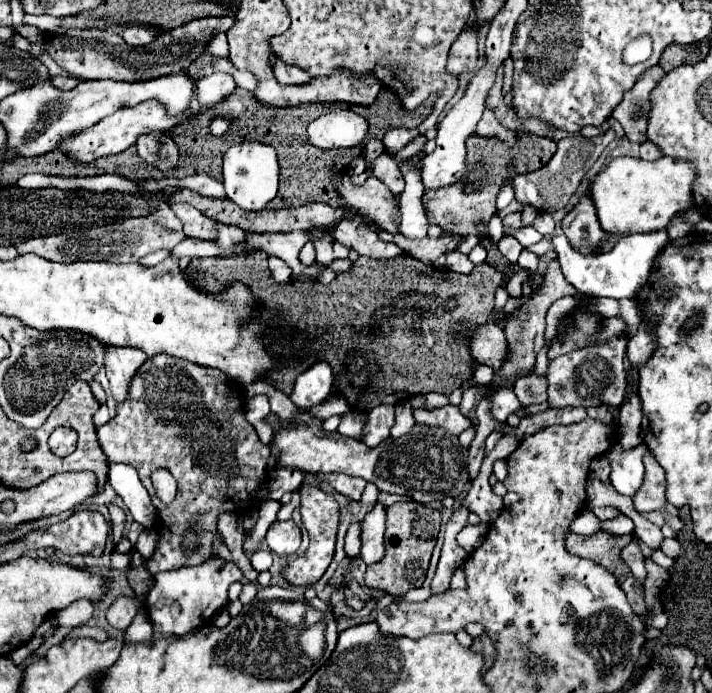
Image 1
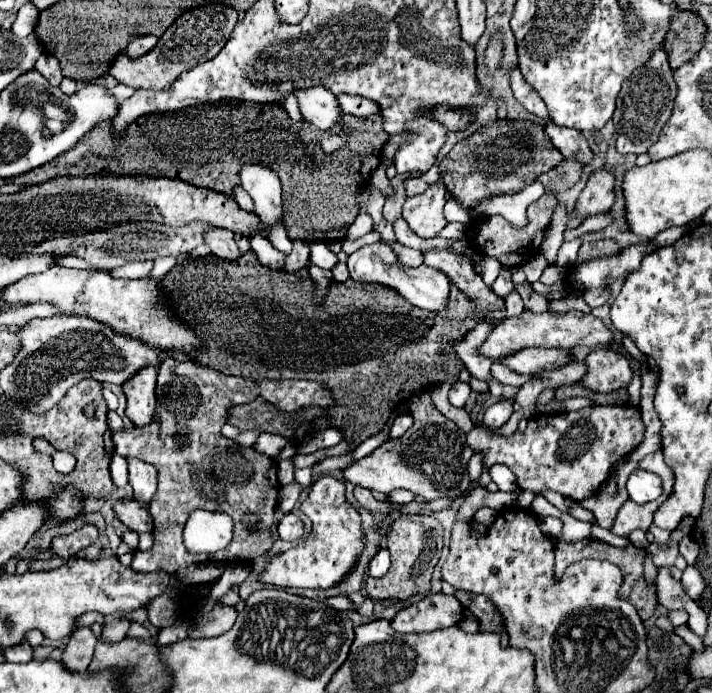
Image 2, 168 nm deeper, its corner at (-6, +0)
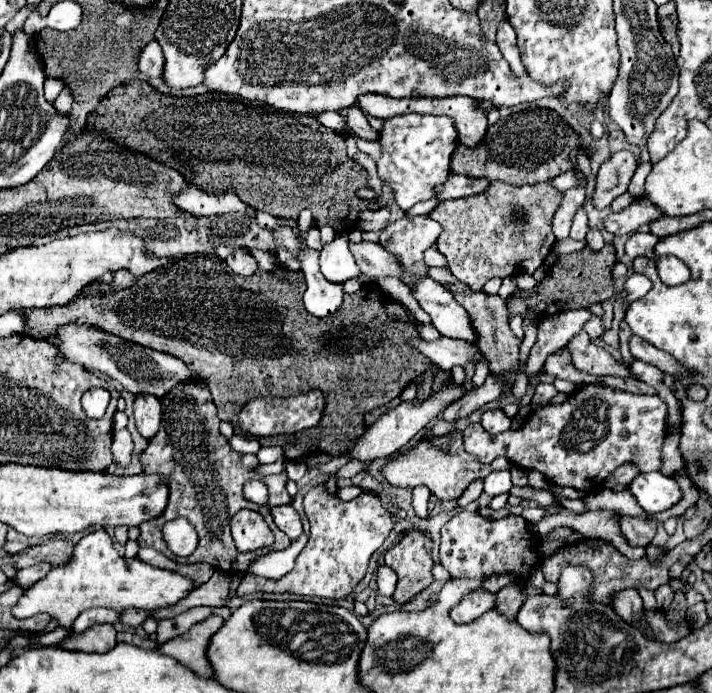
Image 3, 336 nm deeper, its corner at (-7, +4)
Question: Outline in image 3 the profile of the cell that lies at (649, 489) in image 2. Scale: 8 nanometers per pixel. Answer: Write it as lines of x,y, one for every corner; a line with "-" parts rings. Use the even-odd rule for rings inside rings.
640,473
628,489
634,493
638,505
646,513
662,513
670,507
674,507
682,499
682,489
678,487
674,477
656,473

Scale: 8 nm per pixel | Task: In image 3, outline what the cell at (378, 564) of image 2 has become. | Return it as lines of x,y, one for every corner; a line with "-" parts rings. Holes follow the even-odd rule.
382,565
382,567
378,569
376,583
378,583
380,593
382,593
382,595
386,595
386,597
390,597
390,595
394,593
394,589
396,589
396,573
394,573
390,567

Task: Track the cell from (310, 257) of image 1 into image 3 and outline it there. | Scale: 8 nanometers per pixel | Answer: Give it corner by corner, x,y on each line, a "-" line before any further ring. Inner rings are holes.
346,237
334,239
320,251
320,271
330,283
344,283
348,279
358,279
360,285
372,283
372,279
358,269

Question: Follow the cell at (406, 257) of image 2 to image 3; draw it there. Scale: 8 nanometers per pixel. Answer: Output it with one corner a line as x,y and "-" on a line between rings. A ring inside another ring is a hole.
430,247
430,249
424,253
424,261
426,261
428,267
448,267
444,255
442,255
438,249
434,249
434,247

